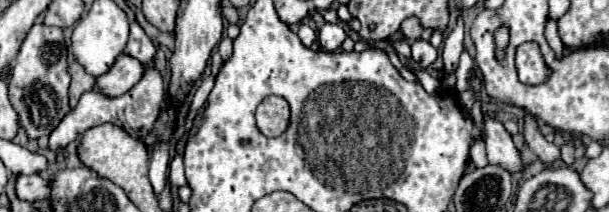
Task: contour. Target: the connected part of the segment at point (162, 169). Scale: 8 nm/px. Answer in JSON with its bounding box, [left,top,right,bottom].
[149,142,169,196]

